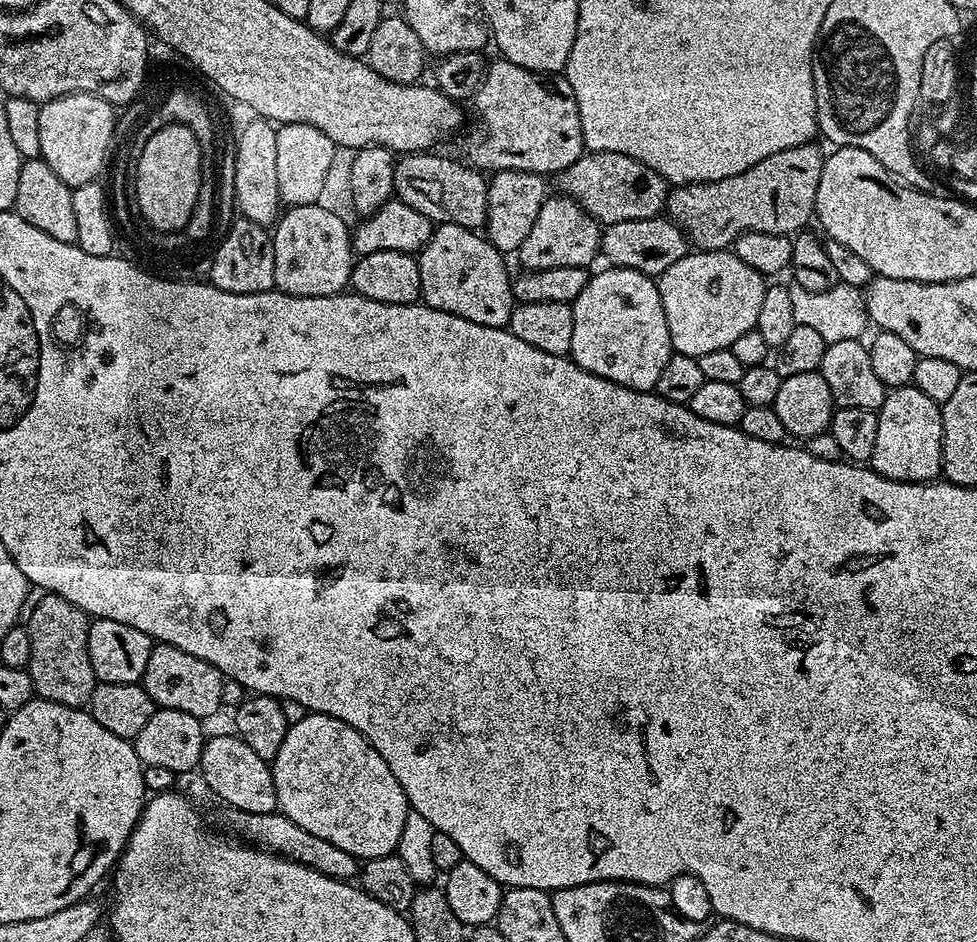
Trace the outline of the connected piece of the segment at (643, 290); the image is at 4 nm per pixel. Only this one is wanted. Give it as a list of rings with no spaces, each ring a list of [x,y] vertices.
[[[605,267],[605,272],[589,275],[586,290],[573,300],[572,317],[574,318],[574,342],[570,358],[582,370],[590,374],[598,374],[598,378],[606,378],[618,386],[626,386],[630,390],[651,392],[656,387],[658,377],[670,362],[672,343],[670,330],[666,326],[666,310],[662,310],[659,283],[653,277],[629,268]]]

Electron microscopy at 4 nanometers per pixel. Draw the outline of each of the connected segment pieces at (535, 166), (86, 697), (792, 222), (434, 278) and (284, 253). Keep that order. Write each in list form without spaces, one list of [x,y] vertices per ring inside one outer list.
[[[496,58],[493,64],[491,61],[485,67],[482,82],[470,104],[471,107],[476,107],[476,125],[469,130],[468,137],[460,148],[461,154],[459,153],[463,163],[470,168],[475,168],[485,174],[495,174],[501,170],[558,174],[574,166],[574,162],[578,162],[578,158],[585,155],[582,118],[578,114],[578,102],[574,98],[574,90],[570,86],[568,77],[563,74],[526,70],[522,66],[514,66],[514,62]]]
[[[51,594],[41,597],[36,605],[31,605],[32,613],[30,608],[26,616],[26,627],[30,634],[30,662],[27,669],[34,682],[34,693],[42,700],[87,709],[92,703],[92,695],[98,683],[94,666],[90,666],[90,617],[87,612],[74,606],[74,602],[66,602],[66,598]]]
[[[815,143],[794,146],[778,154],[770,154],[770,158],[762,158],[762,162],[750,166],[750,170],[742,170],[742,174],[705,184],[681,184],[673,187],[668,194],[667,215],[683,230],[689,245],[702,252],[731,249],[736,239],[747,232],[792,236],[809,227],[808,219],[811,221],[816,211],[818,182],[822,178],[825,158],[825,153],[819,152],[816,147]]]
[[[457,224],[433,227],[432,236],[418,253],[422,290],[420,300],[434,310],[478,322],[478,326],[507,328],[514,307],[513,277],[504,265],[505,253],[488,241],[487,235]]]
[[[320,202],[294,204],[281,211],[271,233],[274,282],[279,291],[291,296],[318,298],[341,295],[349,287],[354,263],[350,224],[334,209],[322,205]]]

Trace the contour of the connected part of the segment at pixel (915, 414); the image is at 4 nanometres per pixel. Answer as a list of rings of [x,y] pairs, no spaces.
[[[905,386],[891,389],[876,412],[878,434],[874,437],[874,454],[870,467],[887,480],[927,484],[941,475],[942,458],[942,408],[922,390]]]

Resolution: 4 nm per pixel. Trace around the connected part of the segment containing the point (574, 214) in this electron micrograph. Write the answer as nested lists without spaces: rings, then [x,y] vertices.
[[[563,194],[555,195],[545,199],[530,234],[526,234],[526,242],[522,242],[520,247],[518,259],[524,263],[527,271],[550,270],[554,266],[588,268],[591,260],[601,255],[601,225],[590,214],[586,214],[586,210],[582,210],[578,201]]]

